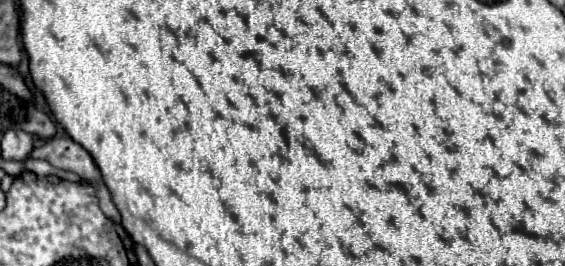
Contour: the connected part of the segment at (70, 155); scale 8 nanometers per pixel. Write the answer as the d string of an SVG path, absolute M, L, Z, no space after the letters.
M54 136L54 140L50 138L44 146L34 148L30 158L42 158L42 160L50 162L54 168L76 172L80 178L84 178L92 184L102 182L102 174L100 174L96 162L92 160L92 156L70 138Z

